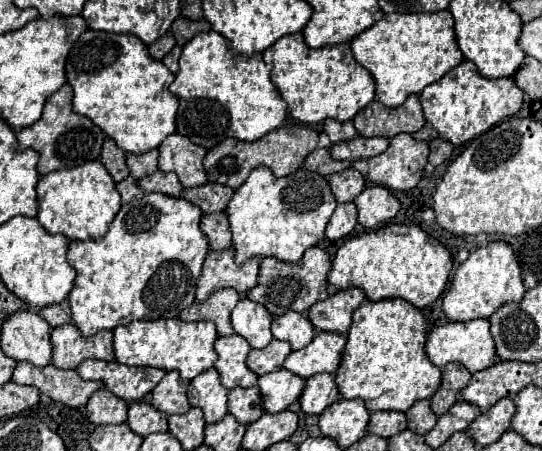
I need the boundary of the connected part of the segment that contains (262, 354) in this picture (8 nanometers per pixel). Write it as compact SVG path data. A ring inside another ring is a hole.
M273 340L267 348L251 350L249 352L249 356L247 356L247 368L251 372L255 372L257 376L263 376L267 372L275 372L285 362L285 358L289 356L289 352L291 352L289 344L285 344L281 340Z

